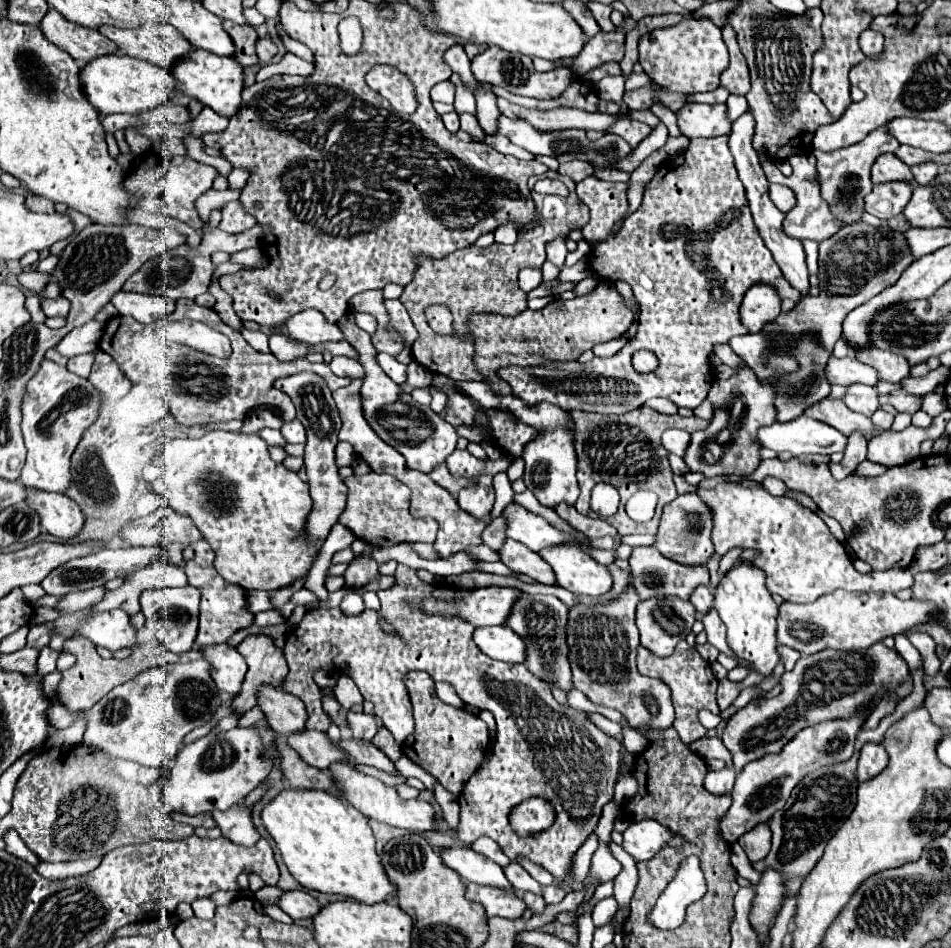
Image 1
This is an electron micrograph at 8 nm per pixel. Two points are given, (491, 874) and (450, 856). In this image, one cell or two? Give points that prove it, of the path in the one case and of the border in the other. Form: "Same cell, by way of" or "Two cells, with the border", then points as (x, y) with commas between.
Same cell, by way of (470, 867)

